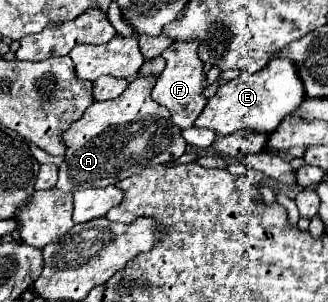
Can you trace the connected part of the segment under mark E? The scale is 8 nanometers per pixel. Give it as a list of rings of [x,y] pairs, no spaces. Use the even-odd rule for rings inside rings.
[[[274,57],[262,71],[252,75],[240,71],[236,79],[220,85],[196,119],[196,127],[212,129],[218,135],[230,135],[240,129],[270,133],[282,123],[282,119],[292,115],[300,101],[304,101],[304,85],[300,85],[300,77],[296,77],[296,65],[288,59]]]

